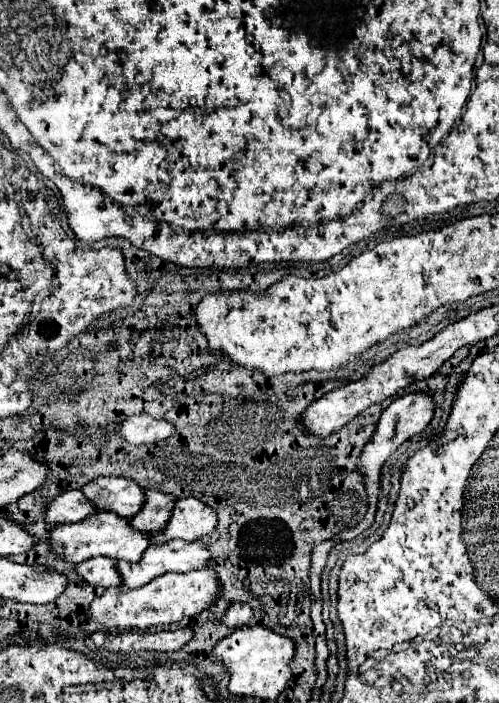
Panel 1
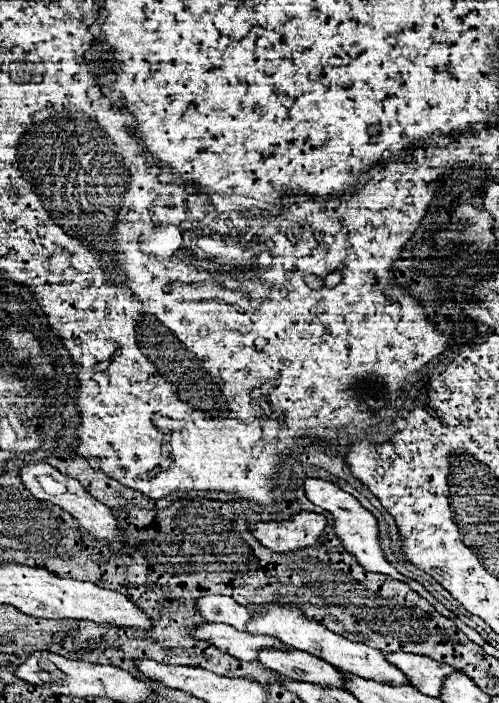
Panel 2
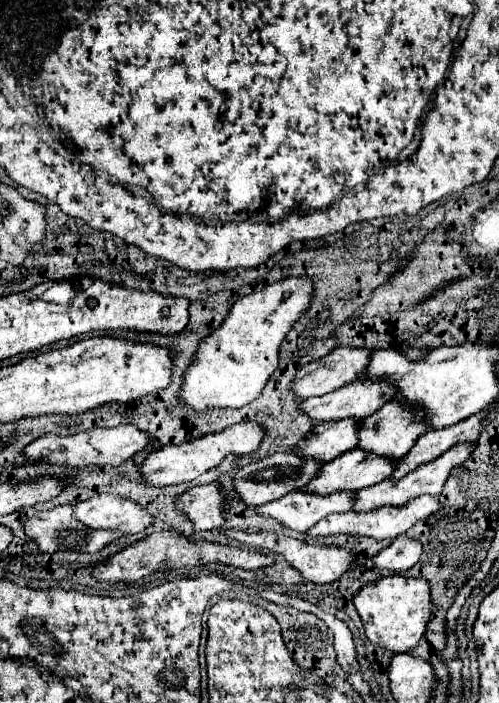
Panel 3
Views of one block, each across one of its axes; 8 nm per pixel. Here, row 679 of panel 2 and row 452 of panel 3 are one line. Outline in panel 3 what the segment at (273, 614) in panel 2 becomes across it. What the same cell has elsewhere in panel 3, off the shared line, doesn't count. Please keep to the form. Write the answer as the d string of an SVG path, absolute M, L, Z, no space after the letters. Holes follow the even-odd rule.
M388 402L372 416L364 418L364 424L360 424L358 448L364 448L366 452L376 452L376 456L392 456L394 460L398 460L398 456L408 454L408 450L414 446L418 436L426 432L422 420L424 420L424 412L420 412L418 408L402 402Z

